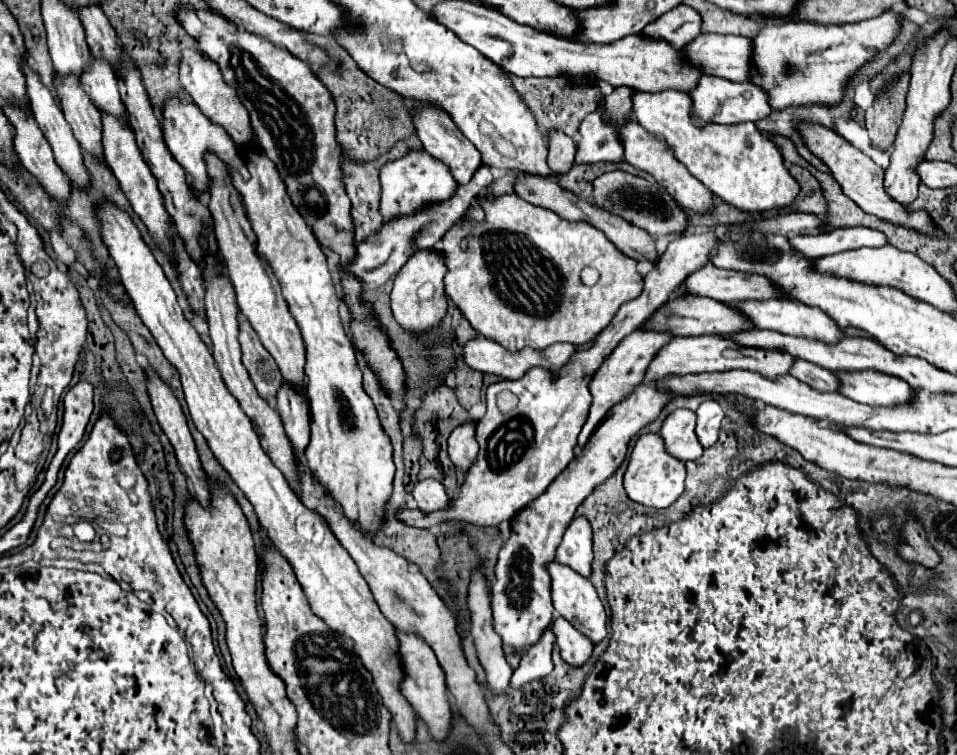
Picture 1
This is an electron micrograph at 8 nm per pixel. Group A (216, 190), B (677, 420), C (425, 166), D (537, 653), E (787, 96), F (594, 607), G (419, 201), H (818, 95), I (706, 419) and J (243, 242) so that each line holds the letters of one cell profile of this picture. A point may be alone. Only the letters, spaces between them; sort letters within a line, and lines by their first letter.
A J
B
C G
D
E H
F
I

